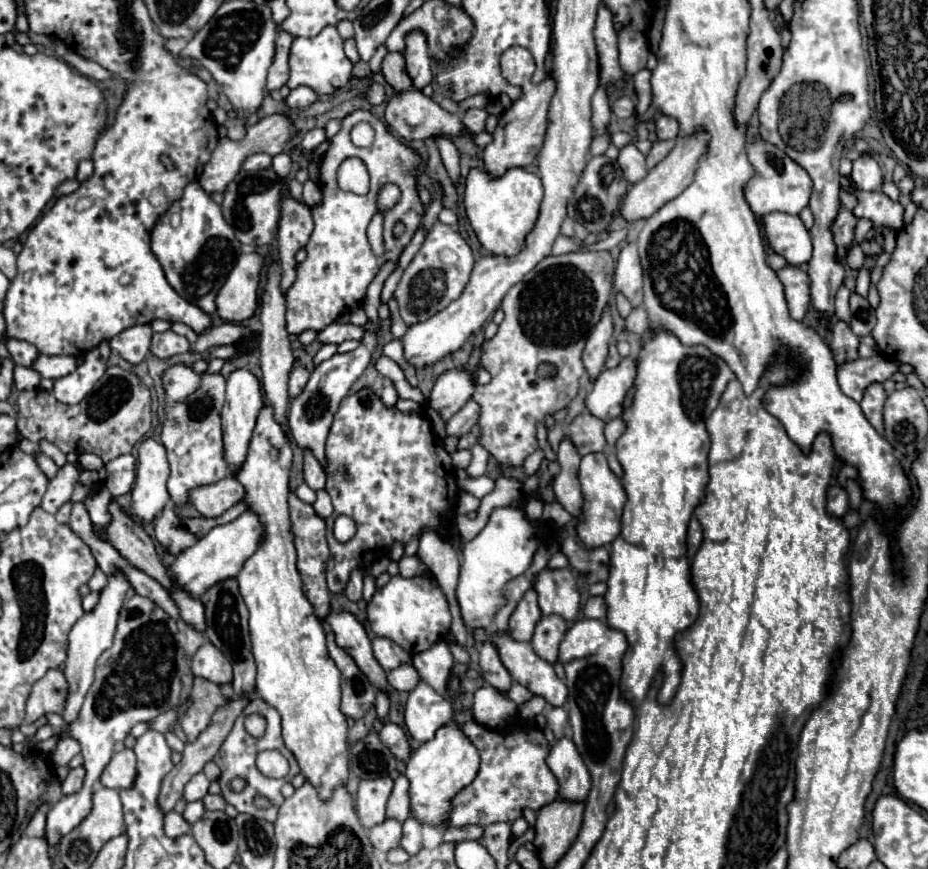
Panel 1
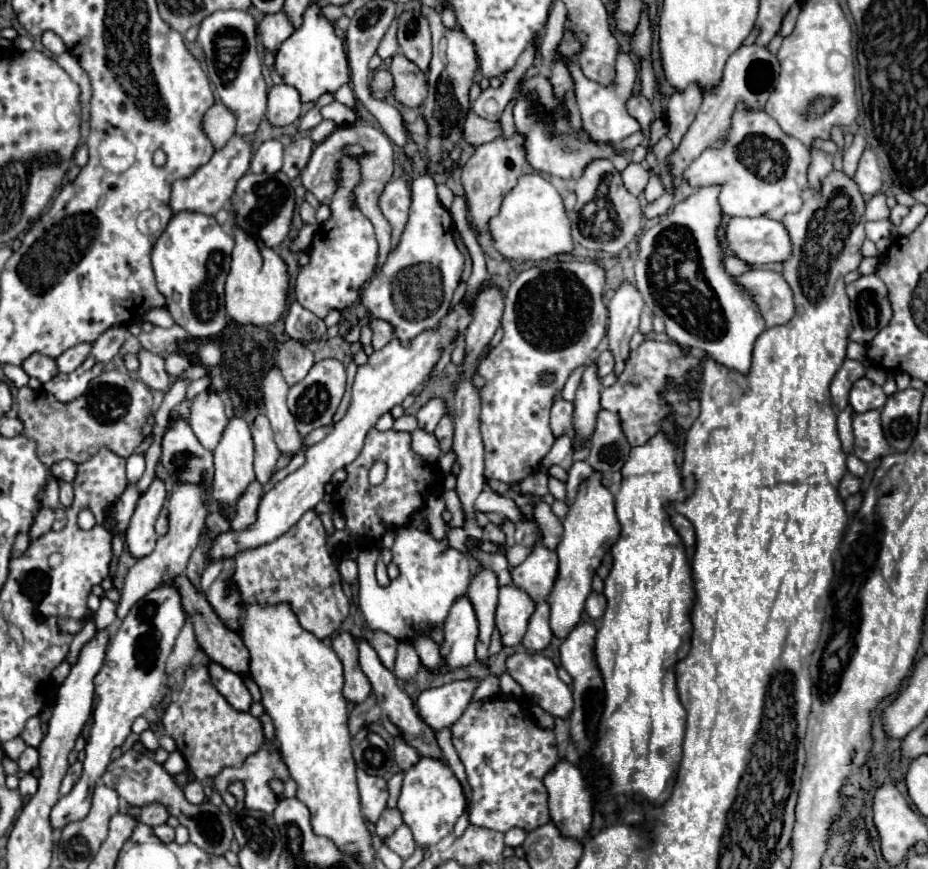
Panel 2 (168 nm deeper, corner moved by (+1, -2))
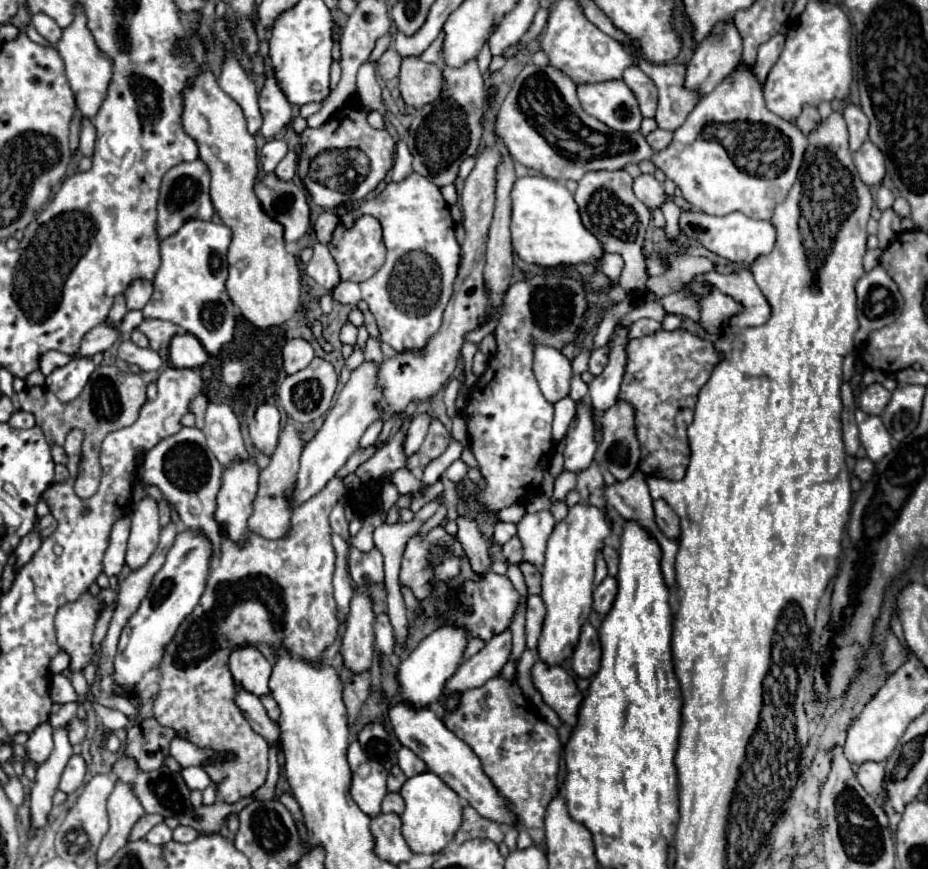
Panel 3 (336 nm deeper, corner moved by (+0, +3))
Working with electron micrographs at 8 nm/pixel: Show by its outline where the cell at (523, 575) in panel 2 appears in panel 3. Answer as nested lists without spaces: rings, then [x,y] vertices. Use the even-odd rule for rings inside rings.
[[[541,510],[535,514],[525,514],[525,518],[517,524],[519,540],[523,544],[523,560],[535,566],[541,566],[545,560],[547,540],[555,528],[555,518],[551,510]]]

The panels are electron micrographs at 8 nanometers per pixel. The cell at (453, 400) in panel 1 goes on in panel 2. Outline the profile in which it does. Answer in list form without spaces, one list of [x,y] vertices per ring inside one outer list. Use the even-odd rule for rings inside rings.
[[[432,397],[420,411],[418,411],[418,423],[422,429],[432,433],[436,429],[436,423],[446,415],[446,403],[440,397]]]

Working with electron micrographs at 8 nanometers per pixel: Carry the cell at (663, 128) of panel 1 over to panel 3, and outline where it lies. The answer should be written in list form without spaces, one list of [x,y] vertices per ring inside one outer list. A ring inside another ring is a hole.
[[[719,22],[699,44],[695,56],[691,58],[691,62],[687,64],[687,80],[685,86],[699,90],[701,96],[713,92],[713,88],[717,84],[721,84],[721,80],[731,74],[737,66],[741,64],[741,36],[737,34],[737,28],[733,26],[733,22]]]

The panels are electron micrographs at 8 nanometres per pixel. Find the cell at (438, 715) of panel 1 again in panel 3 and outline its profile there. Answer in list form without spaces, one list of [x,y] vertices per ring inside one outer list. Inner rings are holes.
[[[511,630],[495,634],[475,656],[465,660],[447,682],[447,692],[465,692],[483,686],[489,678],[497,676],[511,654]]]

